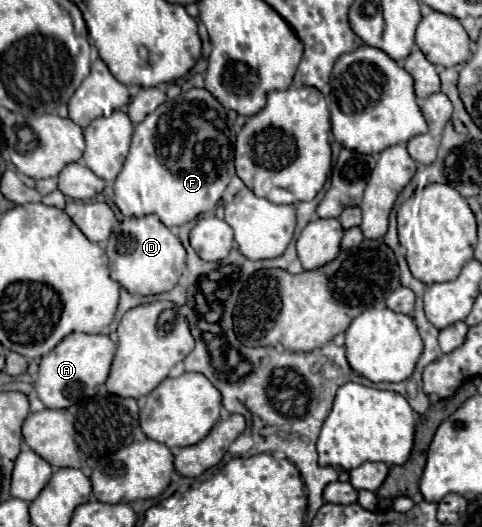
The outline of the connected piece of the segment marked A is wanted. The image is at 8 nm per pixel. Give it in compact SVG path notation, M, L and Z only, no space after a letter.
M72 332L40 360L38 380L34 384L38 398L44 402L46 408L68 408L82 398L94 396L96 388L102 386L108 378L114 352L116 344L106 334L92 336L84 332Z

